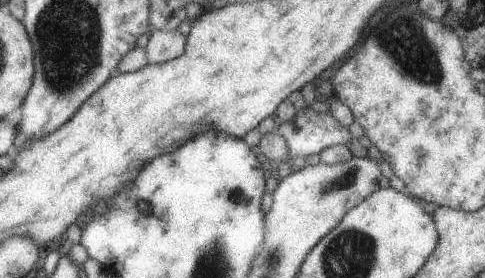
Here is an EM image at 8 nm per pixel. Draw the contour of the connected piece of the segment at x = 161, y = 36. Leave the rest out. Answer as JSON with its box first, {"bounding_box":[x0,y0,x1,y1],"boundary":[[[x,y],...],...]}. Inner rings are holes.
{"bounding_box":[144,29,186,64],"boundary":[[[177,29],[152,31],[144,47],[147,64],[163,63],[179,57],[185,51],[185,40],[186,37]]]}

